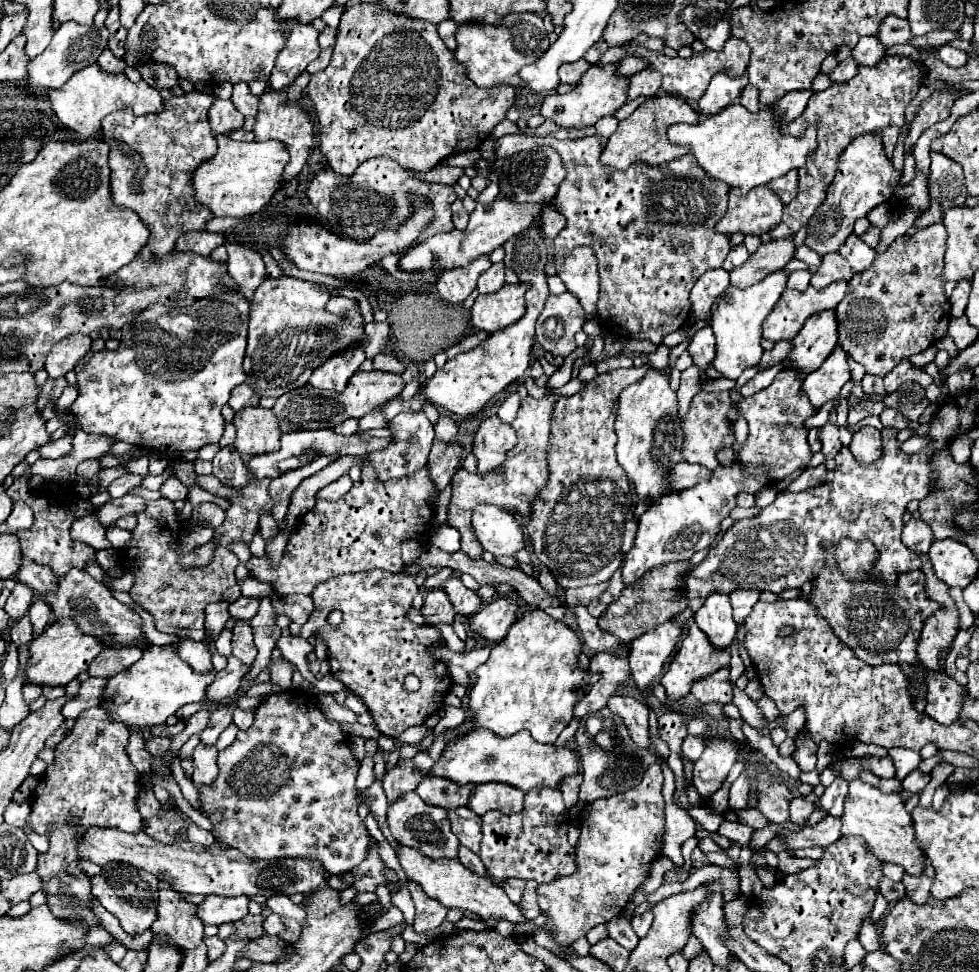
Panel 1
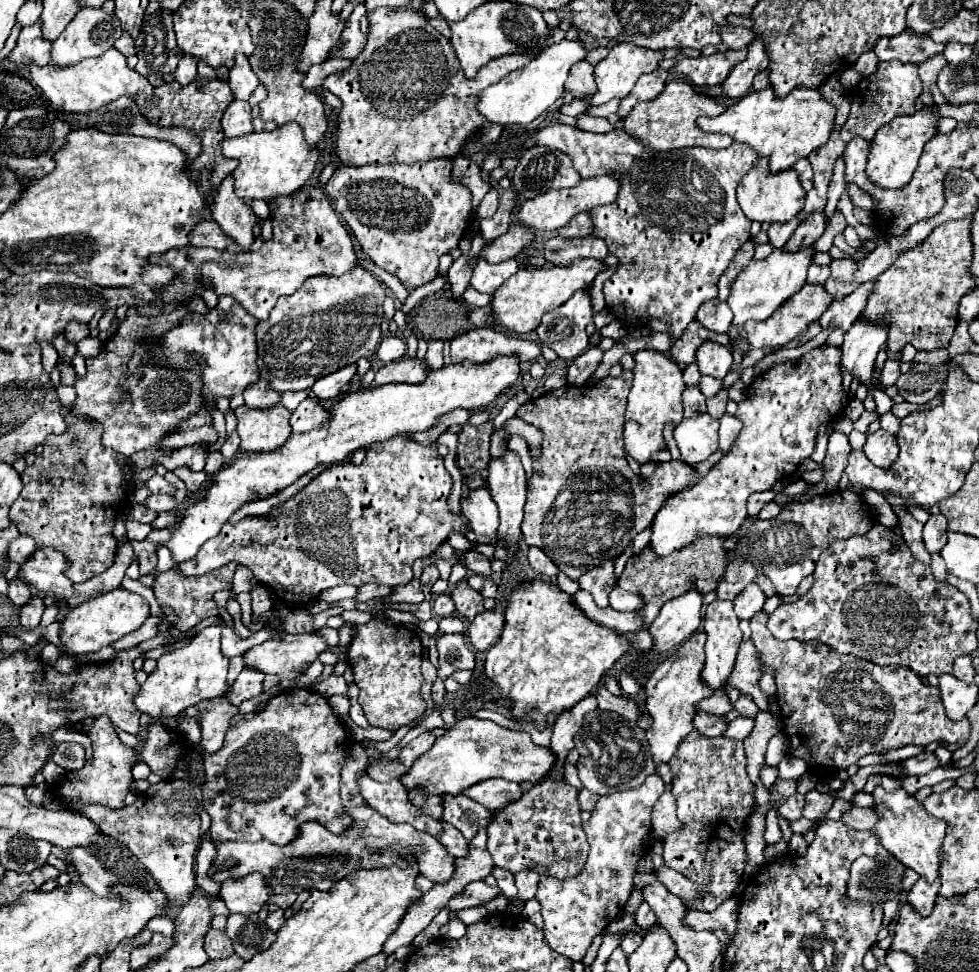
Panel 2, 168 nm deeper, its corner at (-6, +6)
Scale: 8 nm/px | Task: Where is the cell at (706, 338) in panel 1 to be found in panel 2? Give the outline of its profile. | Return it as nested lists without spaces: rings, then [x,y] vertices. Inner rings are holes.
[[[706,342],[698,348],[696,362],[698,362],[700,374],[710,374],[722,380],[732,366],[732,350],[714,342]]]

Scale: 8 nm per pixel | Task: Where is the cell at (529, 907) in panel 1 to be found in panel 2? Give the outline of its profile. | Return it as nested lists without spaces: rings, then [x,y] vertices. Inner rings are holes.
[[[522,870],[520,874],[514,874],[516,886],[518,886],[518,896],[522,900],[530,900],[536,894],[536,886],[538,886],[538,874],[532,874],[528,870]]]

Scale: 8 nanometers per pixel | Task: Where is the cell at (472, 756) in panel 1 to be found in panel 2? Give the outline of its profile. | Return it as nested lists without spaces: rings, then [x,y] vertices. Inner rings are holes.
[[[464,718],[440,736],[426,754],[416,758],[400,782],[406,790],[418,788],[424,794],[462,794],[462,790],[488,778],[538,782],[550,772],[554,762],[556,756],[548,748],[536,746],[524,732],[512,732],[490,720]]]

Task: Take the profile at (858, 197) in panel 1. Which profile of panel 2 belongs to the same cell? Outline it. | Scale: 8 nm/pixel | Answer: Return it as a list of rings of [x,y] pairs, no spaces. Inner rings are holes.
[[[924,106],[912,116],[896,116],[890,124],[882,126],[872,140],[872,150],[868,156],[868,178],[882,188],[902,188],[912,180],[912,174],[918,166],[924,144],[938,134],[938,108]]]

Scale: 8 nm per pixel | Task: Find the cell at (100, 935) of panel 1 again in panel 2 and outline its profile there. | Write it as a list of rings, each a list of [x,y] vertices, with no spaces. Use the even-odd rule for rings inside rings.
[[[156,916],[148,922],[146,926],[148,930],[152,932],[158,932],[158,934],[166,934],[166,936],[174,936],[174,918],[168,918],[168,916]]]

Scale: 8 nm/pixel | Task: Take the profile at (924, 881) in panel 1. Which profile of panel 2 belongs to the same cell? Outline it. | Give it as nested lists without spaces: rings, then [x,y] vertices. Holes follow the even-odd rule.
[[[920,878],[914,888],[908,892],[908,904],[918,910],[920,916],[928,916],[932,914],[932,908],[936,904],[936,896],[940,890],[940,880],[936,880],[934,884],[928,884],[924,878]]]

